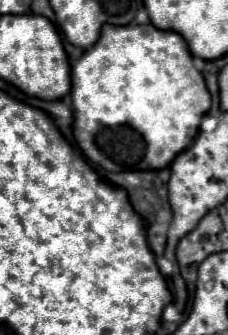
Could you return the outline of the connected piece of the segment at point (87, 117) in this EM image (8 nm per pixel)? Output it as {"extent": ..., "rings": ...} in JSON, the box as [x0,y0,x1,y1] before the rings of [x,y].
{"extent":[72,25,210,171],"rings":[[[104,25],[100,39],[96,41],[96,45],[92,45],[72,67],[72,109],[74,109],[74,121],[72,121],[72,133],[74,139],[78,143],[78,147],[82,149],[82,153],[92,161],[92,163],[102,163],[102,167],[106,171],[146,171],[146,169],[164,169],[168,167],[178,153],[182,153],[188,145],[192,145],[194,137],[198,135],[198,127],[202,121],[202,115],[210,109],[210,93],[206,89],[204,77],[200,75],[198,69],[194,69],[192,65],[192,55],[188,51],[186,41],[172,31],[160,31],[154,25]]]}

